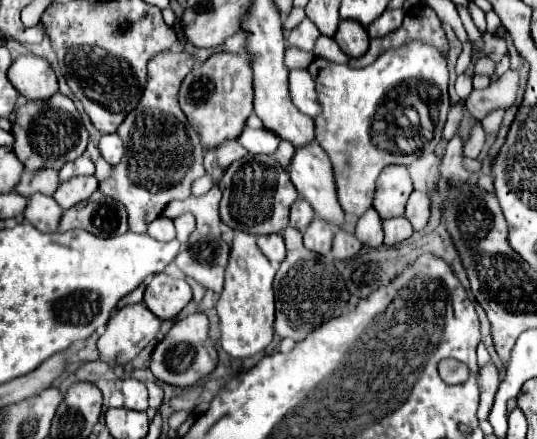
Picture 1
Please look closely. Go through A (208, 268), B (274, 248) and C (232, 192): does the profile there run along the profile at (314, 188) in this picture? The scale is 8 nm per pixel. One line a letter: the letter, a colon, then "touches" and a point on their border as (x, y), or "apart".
A: apart
B: apart
C: touches (291, 181)

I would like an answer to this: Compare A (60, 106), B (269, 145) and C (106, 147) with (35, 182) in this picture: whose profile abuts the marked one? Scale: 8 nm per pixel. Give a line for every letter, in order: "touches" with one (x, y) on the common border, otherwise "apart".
A: touches (41, 169)
B: apart
C: apart

